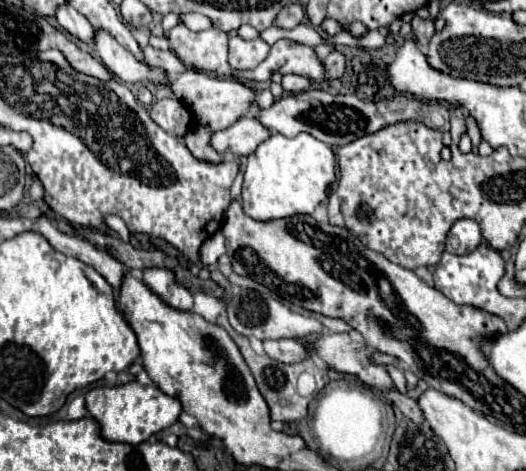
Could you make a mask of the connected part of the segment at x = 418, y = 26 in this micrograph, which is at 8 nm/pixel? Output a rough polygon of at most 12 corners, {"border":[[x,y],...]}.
{"border":[[414,17],[412,31],[420,45],[428,45],[434,23]]}

